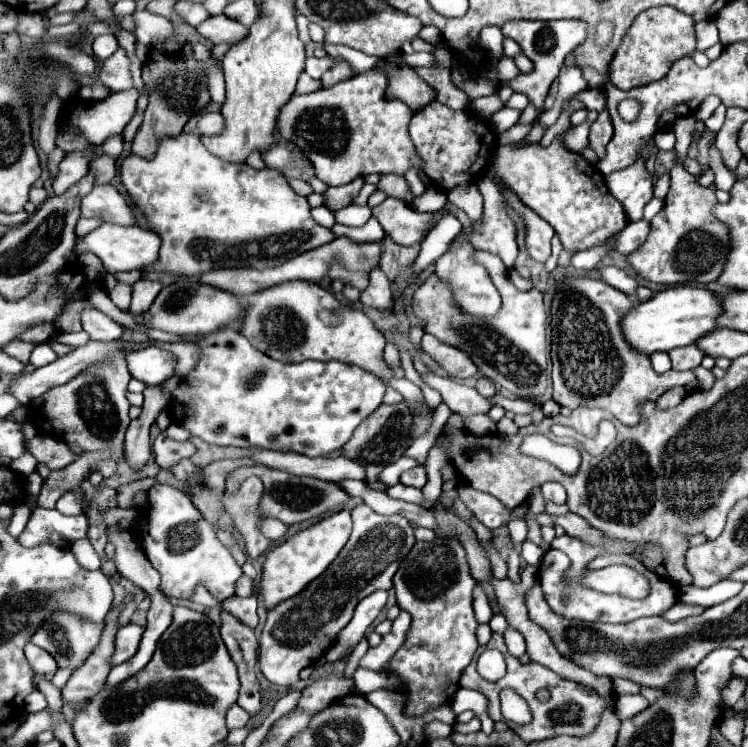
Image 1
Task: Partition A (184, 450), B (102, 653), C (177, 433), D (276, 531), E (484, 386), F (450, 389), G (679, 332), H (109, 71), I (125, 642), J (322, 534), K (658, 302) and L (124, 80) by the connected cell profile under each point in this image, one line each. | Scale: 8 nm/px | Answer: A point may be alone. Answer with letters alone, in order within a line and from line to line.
A
B
C
D
E
F
G K
H L
I
J

